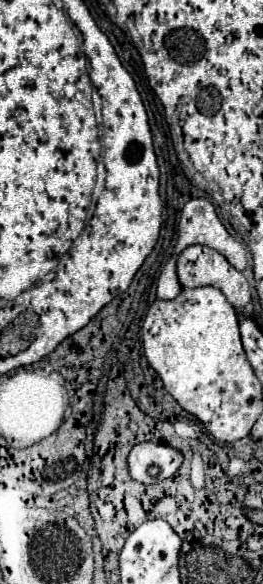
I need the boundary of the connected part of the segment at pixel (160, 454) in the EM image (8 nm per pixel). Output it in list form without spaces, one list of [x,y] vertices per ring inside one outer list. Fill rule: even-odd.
[[[141,442],[129,454],[129,472],[141,484],[157,484],[171,478],[183,464],[183,454],[167,444]]]

